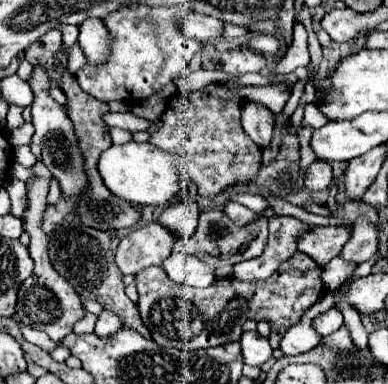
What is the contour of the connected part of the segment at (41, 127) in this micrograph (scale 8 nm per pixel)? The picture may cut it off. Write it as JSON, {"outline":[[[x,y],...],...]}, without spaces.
{"outline":[[[35,67],[33,79],[31,79],[31,87],[35,91],[35,101],[31,105],[31,121],[35,125],[35,135],[33,135],[33,141],[31,143],[35,143],[35,145],[41,147],[43,163],[51,171],[51,175],[59,181],[63,195],[73,197],[73,199],[79,199],[79,195],[87,187],[87,175],[85,175],[85,169],[83,169],[83,155],[81,155],[81,151],[77,147],[77,141],[75,141],[73,123],[67,117],[65,107],[59,105],[57,101],[53,101],[47,95],[49,79],[47,79],[47,75],[45,75],[45,71],[41,67]]]}

